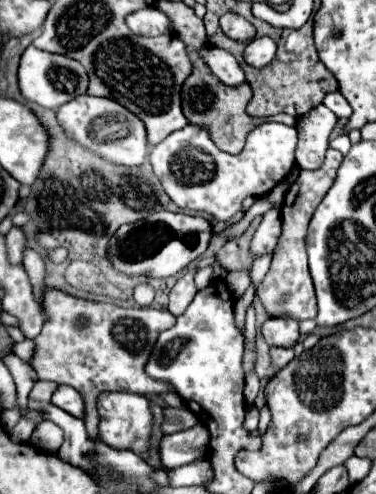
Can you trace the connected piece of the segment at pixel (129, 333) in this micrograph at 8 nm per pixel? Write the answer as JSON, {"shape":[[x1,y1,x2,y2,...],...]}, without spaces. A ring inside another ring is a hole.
{"shape":[[45,286,43,290,45,324,41,334,33,340,37,344,31,360,39,380,69,384,83,396,83,422,91,438,97,438,97,394,105,390,141,390,141,394,159,394,171,390,155,382,143,370,153,342,159,332,175,326,175,316,167,310,155,308,119,308,109,302,91,302,75,298,59,288]]}

